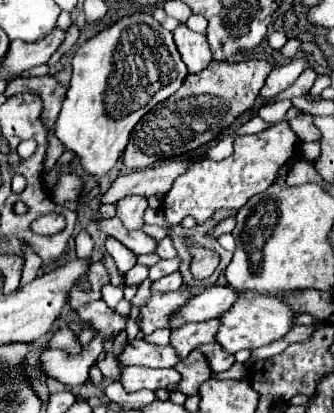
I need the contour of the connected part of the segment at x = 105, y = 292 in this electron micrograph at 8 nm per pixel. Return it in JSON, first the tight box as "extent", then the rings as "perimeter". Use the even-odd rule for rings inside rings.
{"extent":[102,284,125,310],"perimeter":[[[108,284],[102,288],[102,299],[111,309],[115,310],[117,304],[123,299],[124,287],[125,284],[120,286]]]}

